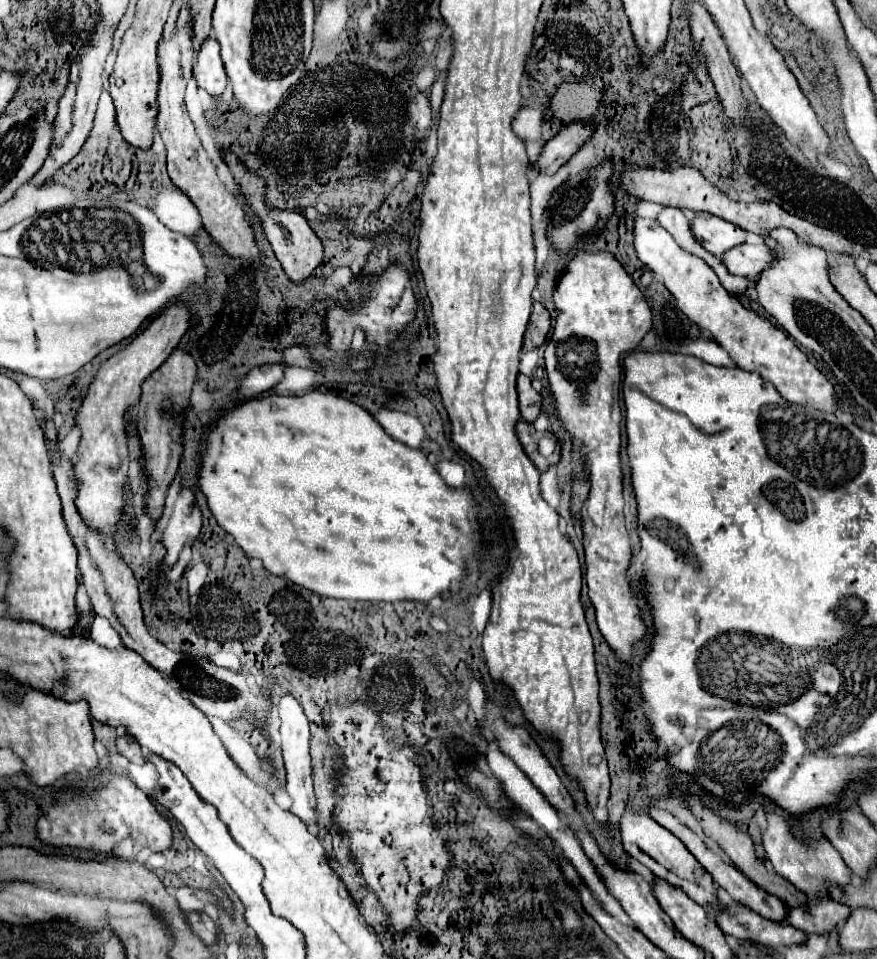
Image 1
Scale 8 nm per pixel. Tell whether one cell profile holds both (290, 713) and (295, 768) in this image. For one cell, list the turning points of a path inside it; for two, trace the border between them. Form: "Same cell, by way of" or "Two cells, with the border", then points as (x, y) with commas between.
Same cell, by way of (293, 741)

